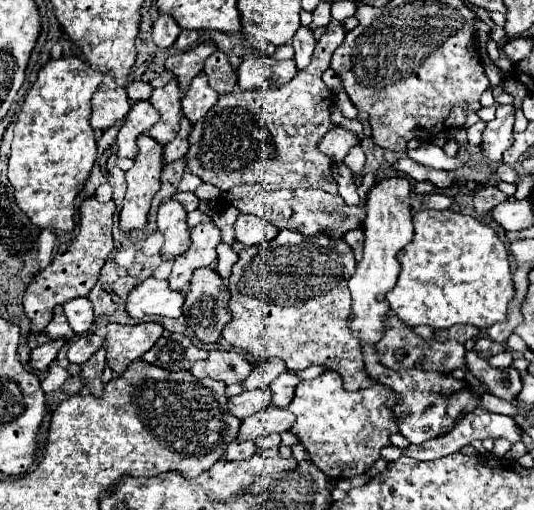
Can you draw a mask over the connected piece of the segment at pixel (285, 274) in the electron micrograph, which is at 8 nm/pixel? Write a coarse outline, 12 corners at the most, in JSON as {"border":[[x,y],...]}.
{"border":[[350,245],[244,247],[222,337],[254,363],[368,375]]}

